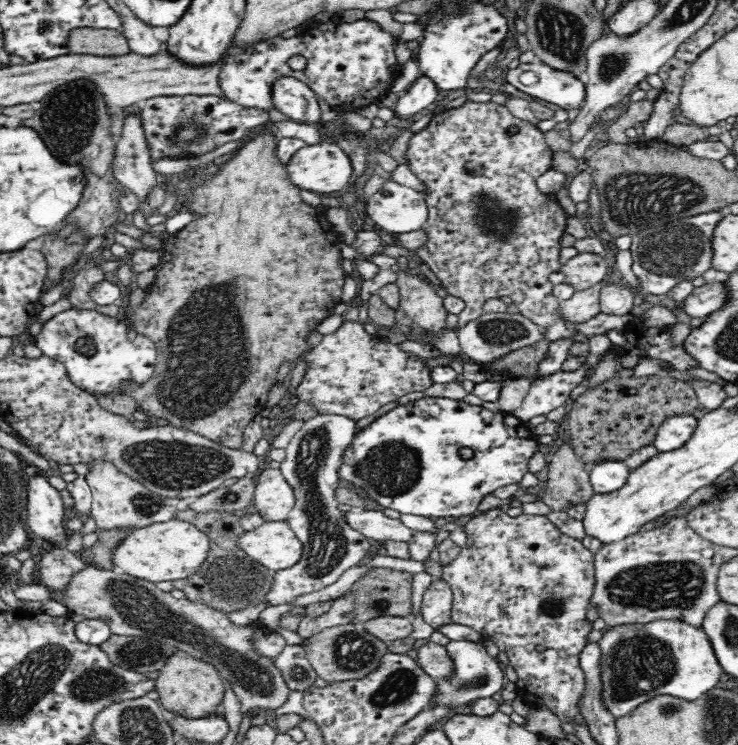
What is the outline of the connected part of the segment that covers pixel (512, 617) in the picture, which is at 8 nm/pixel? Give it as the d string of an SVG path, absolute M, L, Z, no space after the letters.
M500 507L477 513L470 520L466 521L463 526L466 533L466 544L461 546L461 550L457 557L443 568L442 578L450 585L453 592L453 605L451 608L451 619L456 624L473 628L481 634L481 638L494 641L498 645L500 651L505 652L509 656L509 664L514 668L518 675L516 686L518 688L518 696L532 707L548 707L554 711L560 720L568 721L568 717L572 716L576 721L583 722L583 716L579 715L577 702L584 688L585 676L579 665L579 654L586 646L586 635L591 631L591 623L586 621L586 611L590 603L590 596L594 590L594 565L593 552L586 548L580 539L568 535L558 529L558 525L548 520L545 515L520 514L518 516L508 516Z

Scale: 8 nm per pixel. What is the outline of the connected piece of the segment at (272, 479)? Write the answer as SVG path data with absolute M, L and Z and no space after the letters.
M267 468L262 473L256 475L256 486L251 508L257 510L266 521L285 521L294 508L296 495L292 485L282 475L282 472Z

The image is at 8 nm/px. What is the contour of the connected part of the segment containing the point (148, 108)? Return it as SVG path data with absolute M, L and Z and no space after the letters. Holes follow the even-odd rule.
M158 96L141 102L140 109L142 109L141 127L151 157L151 164L156 164L158 160L180 160L180 158L186 158L186 156L202 156L207 152L220 148L220 146L224 146L224 144L228 144L228 142L240 140L247 130L270 121L268 114L264 110L242 106L226 99L224 96ZM184 128L197 130L193 142L192 139L187 141L178 139L180 130L184 130Z

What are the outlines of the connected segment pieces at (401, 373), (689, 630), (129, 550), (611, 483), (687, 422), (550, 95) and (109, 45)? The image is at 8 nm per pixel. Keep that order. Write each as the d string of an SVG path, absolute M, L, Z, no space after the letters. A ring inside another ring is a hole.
M344 319L344 324L336 332L324 335L320 345L309 350L303 360L308 361L310 368L304 380L292 393L290 400L311 402L322 414L344 415L357 421L360 418L372 416L390 400L396 400L411 392L424 392L433 384L431 370L422 363L422 358L402 352L398 345L394 346L394 344L378 340L376 336L370 335L367 328L358 321Z
M656 619L649 623L608 627L597 645L601 652L601 703L616 719L661 694L694 700L714 688L722 676L722 665L704 627L682 619Z
M167 520L133 528L111 554L114 569L153 583L180 580L194 574L209 551L209 538L182 520Z
M598 460L588 465L589 481L596 493L609 493L626 482L630 468L620 460Z
M692 413L669 416L659 424L653 445L659 452L670 452L680 448L692 436L698 421Z
M542 62L520 64L515 69L508 68L506 79L502 82L514 86L520 92L539 98L540 101L546 100L550 104L556 104L567 111L574 110L574 108L580 109L586 94L583 80L576 78L570 72L550 68ZM528 70L536 72L539 77L538 83L525 86L518 81L518 76Z
M86 27L69 30L67 47L70 53L78 55L122 56L131 52L121 32Z

